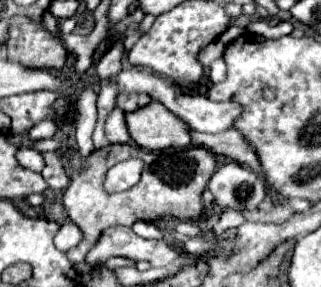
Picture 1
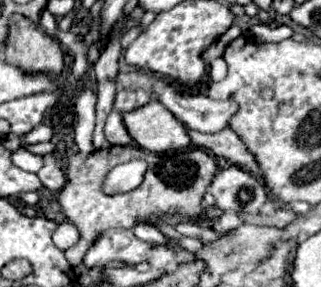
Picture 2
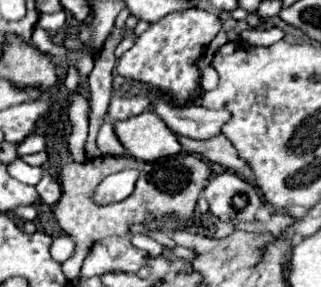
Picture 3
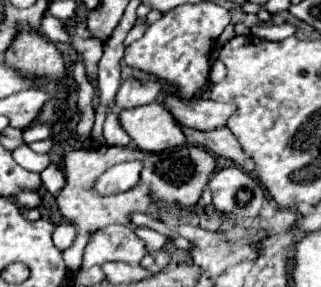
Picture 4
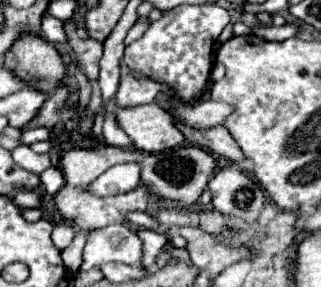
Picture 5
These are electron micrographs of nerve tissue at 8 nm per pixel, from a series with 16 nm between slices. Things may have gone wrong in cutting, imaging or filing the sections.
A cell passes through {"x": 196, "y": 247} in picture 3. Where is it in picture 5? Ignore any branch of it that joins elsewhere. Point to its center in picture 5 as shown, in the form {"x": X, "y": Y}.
{"x": 208, "y": 256}

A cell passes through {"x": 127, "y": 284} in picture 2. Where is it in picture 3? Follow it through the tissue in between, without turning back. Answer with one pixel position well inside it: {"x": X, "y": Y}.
{"x": 118, "y": 284}

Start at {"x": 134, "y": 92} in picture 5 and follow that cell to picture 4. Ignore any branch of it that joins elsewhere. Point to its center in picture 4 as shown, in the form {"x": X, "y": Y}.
{"x": 132, "y": 94}

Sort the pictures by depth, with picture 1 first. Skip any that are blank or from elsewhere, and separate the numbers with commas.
1, 2, 3, 4, 5

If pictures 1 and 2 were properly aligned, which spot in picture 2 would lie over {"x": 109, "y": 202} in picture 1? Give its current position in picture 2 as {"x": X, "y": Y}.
{"x": 111, "y": 203}

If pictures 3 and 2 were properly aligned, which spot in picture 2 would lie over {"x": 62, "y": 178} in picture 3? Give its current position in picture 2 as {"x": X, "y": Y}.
{"x": 65, "y": 167}

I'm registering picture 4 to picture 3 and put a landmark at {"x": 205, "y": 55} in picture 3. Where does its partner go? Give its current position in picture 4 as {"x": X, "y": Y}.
{"x": 214, "y": 48}

